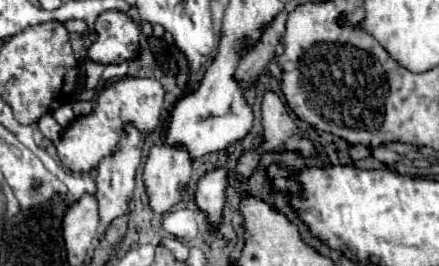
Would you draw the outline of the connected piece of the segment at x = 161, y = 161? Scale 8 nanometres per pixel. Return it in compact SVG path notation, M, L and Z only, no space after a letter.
M167 143L151 147L143 171L143 183L153 213L163 215L177 205L189 179L191 159L183 147L169 147Z

